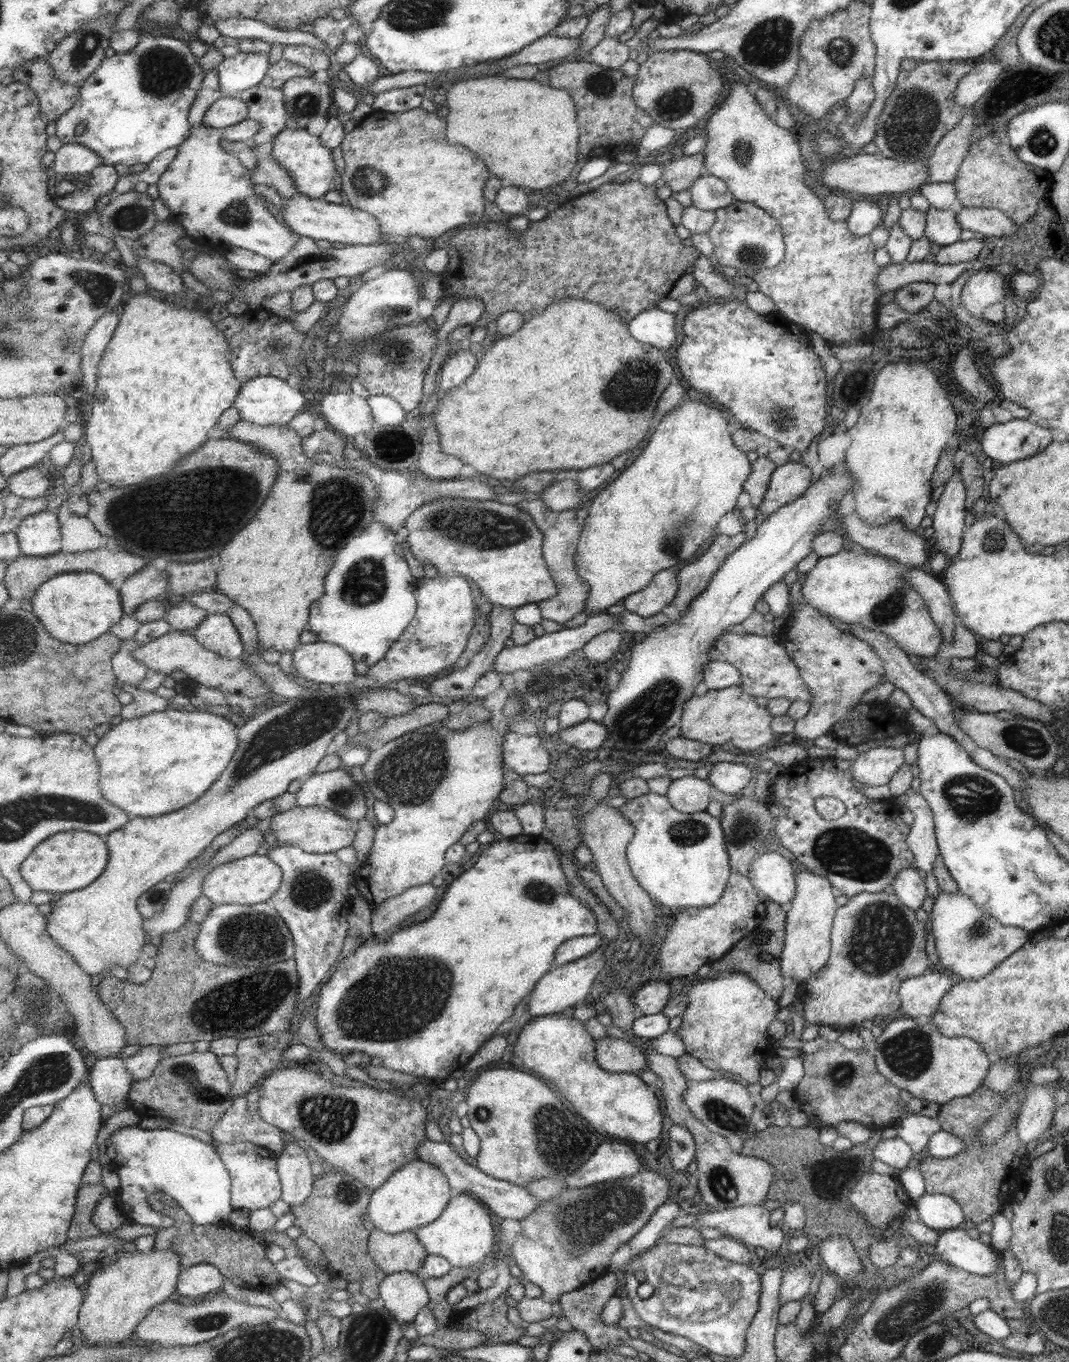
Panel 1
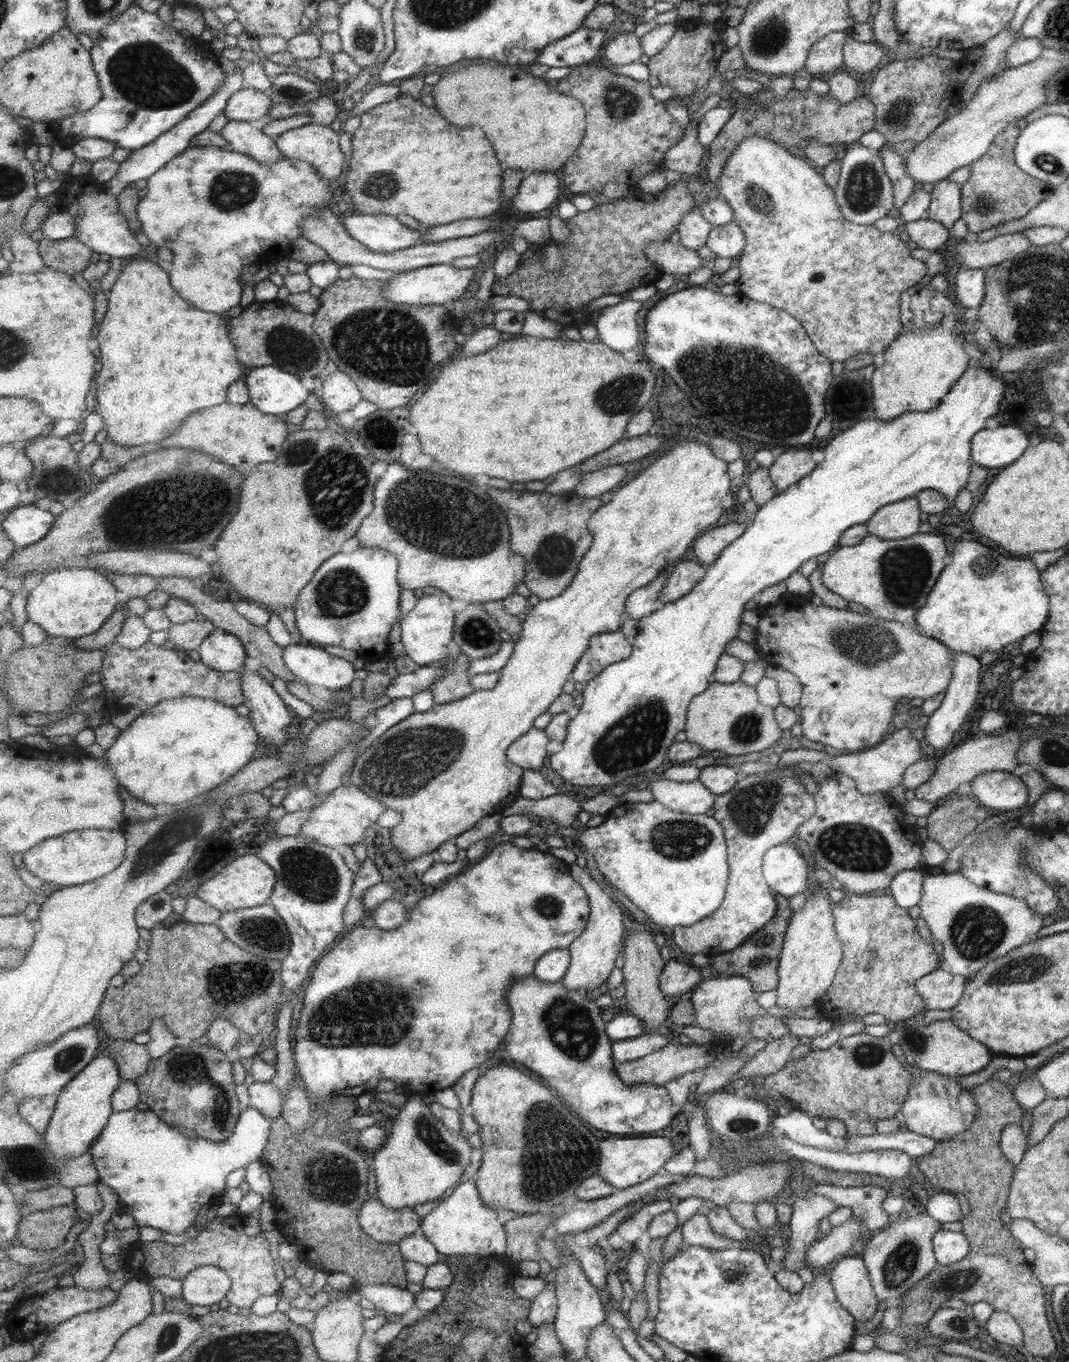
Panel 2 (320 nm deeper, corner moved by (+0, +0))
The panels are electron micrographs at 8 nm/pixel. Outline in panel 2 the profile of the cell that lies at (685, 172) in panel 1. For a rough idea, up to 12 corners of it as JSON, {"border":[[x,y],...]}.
{"border":[[791,89],[732,96],[706,147],[714,184],[752,136],[803,152],[874,130],[874,103]]}

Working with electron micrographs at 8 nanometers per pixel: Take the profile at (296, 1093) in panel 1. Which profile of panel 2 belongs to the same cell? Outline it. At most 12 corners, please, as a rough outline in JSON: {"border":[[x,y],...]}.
{"border":[[256,1081],[248,1088],[250,1107],[274,1122],[285,1098],[279,1086]]}

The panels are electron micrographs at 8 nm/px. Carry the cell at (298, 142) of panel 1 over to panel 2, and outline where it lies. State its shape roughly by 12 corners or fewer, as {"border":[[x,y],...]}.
{"border":[[307,124],[276,138],[280,152],[335,182],[347,168],[342,134]]}

